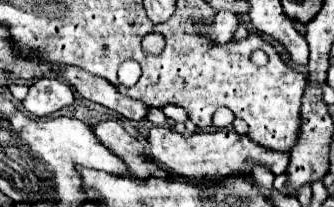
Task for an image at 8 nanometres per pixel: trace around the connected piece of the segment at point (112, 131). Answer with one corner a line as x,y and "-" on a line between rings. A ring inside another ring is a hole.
101,120
97,122
97,126
93,126
93,132
105,148
115,152
115,156
119,156
125,162
131,176
143,178
143,176
163,176
165,174
155,162
143,160
143,144
137,138
133,138
119,124
119,120

